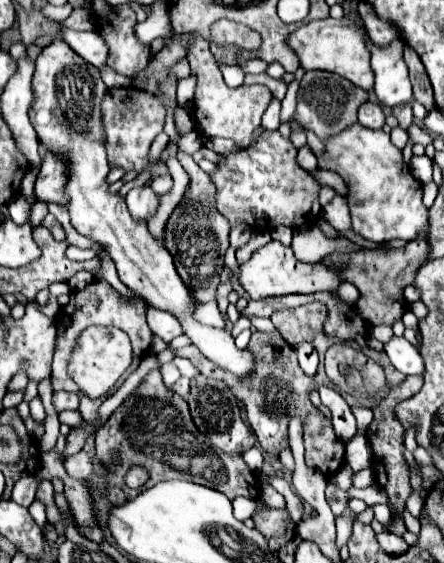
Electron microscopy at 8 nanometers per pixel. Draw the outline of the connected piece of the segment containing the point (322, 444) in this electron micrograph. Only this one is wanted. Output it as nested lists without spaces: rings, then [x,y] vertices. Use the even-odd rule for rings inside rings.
[[[254,332],[252,338],[250,338],[248,348],[254,350],[254,354],[258,354],[258,362],[262,362],[262,370],[258,370],[258,378],[254,378],[254,386],[250,386],[250,390],[246,390],[246,386],[238,386],[238,378],[230,378],[230,374],[224,374],[222,370],[218,370],[194,346],[180,348],[180,350],[174,350],[174,352],[176,352],[176,356],[186,356],[188,360],[192,360],[204,376],[226,380],[226,384],[234,390],[234,394],[238,398],[242,398],[242,402],[246,404],[248,422],[250,422],[260,446],[266,452],[276,454],[278,448],[288,442],[286,418],[298,414],[302,418],[302,424],[304,424],[306,464],[310,468],[318,468],[318,470],[324,468],[324,472],[326,472],[326,466],[322,466],[326,462],[326,442],[340,442],[340,440],[332,430],[332,422],[328,418],[324,418],[322,412],[318,412],[318,408],[310,402],[310,396],[308,396],[310,390],[314,390],[320,384],[320,378],[310,378],[300,370],[296,354],[294,354],[294,348],[280,334]]]

